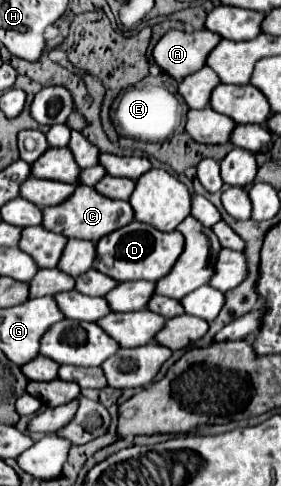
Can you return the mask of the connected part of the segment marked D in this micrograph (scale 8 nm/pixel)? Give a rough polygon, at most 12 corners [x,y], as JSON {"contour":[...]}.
{"contour":[[132,221],[96,243],[114,265],[96,269],[116,281],[168,275],[184,239]]}

